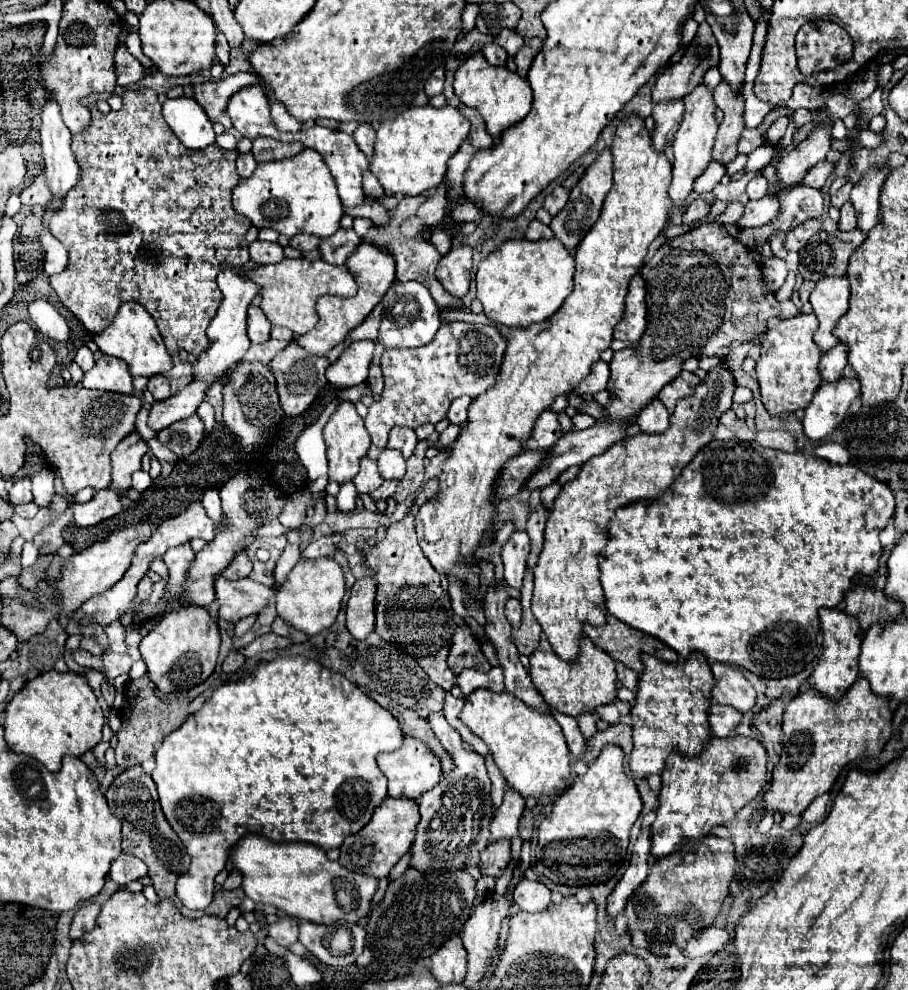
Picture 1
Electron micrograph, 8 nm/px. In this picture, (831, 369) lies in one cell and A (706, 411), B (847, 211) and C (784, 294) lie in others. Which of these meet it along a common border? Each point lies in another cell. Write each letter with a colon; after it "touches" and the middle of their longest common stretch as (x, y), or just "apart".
A: apart
B: apart
C: apart

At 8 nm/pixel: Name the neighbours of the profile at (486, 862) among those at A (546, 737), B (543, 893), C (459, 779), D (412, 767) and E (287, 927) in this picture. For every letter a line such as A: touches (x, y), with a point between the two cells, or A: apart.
A: apart
B: apart
C: touches (483, 849)
D: apart
E: apart

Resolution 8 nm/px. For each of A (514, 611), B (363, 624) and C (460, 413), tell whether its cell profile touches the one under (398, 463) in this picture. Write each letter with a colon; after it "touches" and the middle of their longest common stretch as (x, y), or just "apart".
A: apart
B: apart
C: apart

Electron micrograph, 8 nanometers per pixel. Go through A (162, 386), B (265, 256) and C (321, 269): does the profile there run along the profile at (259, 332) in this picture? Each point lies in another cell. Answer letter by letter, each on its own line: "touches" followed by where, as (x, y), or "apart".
A: apart
B: apart
C: touches (265, 316)

